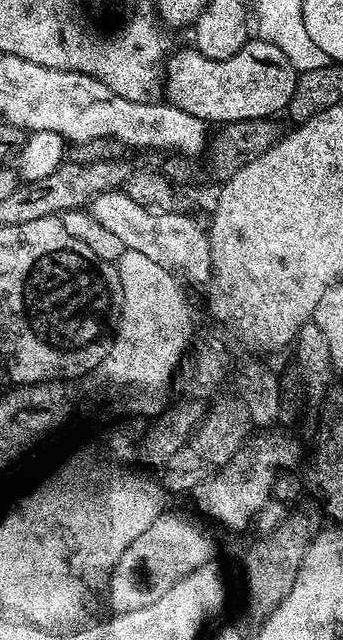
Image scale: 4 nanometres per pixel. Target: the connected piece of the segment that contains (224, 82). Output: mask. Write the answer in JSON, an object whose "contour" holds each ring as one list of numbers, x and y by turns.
{"contour":[[258,36,225,60,207,58,194,48,177,50,165,62,166,101,208,124,278,115,278,110,286,111,299,83,300,71,295,69,289,56,285,56,277,44,269,44]]}

